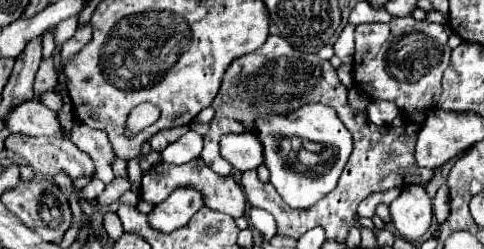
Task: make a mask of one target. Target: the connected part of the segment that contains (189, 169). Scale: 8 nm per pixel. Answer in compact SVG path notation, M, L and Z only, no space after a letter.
M192 159L184 165L170 165L170 163L158 163L154 165L144 177L142 177L142 185L140 185L140 195L142 195L142 201L148 201L148 203L160 203L164 201L174 189L180 189L180 187L192 187L196 191L202 193L204 197L204 205L210 207L210 209L216 209L216 211L222 211L222 213L228 213L230 217L242 217L244 215L244 205L246 205L246 197L244 197L244 191L242 187L234 181L234 177L220 177L218 173L214 173L204 161L200 159Z

